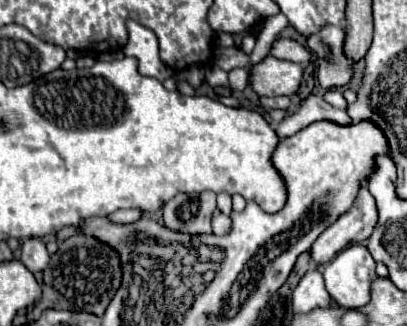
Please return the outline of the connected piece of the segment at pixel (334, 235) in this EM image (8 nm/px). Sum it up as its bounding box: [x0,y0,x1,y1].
[312,184,378,266]

